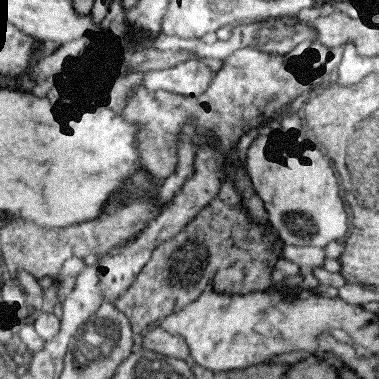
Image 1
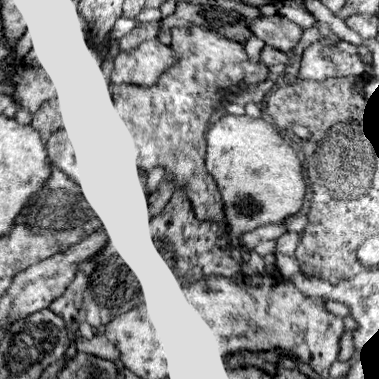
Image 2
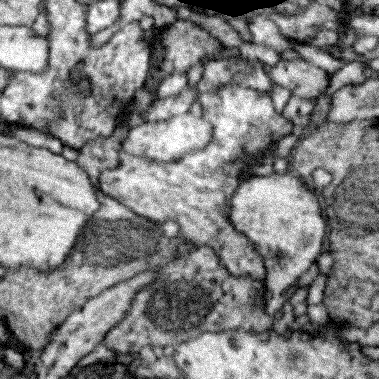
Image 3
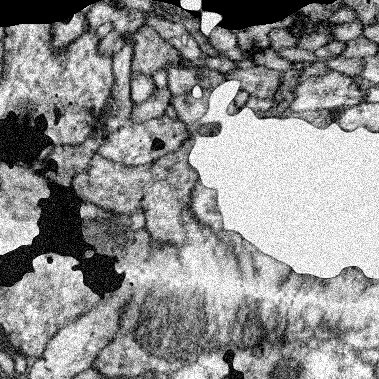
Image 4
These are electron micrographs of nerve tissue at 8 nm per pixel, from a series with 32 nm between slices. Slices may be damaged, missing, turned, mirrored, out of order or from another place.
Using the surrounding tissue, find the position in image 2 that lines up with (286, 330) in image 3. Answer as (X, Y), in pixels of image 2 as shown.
(257, 273)

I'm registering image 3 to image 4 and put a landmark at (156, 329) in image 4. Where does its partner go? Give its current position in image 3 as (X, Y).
(163, 308)

